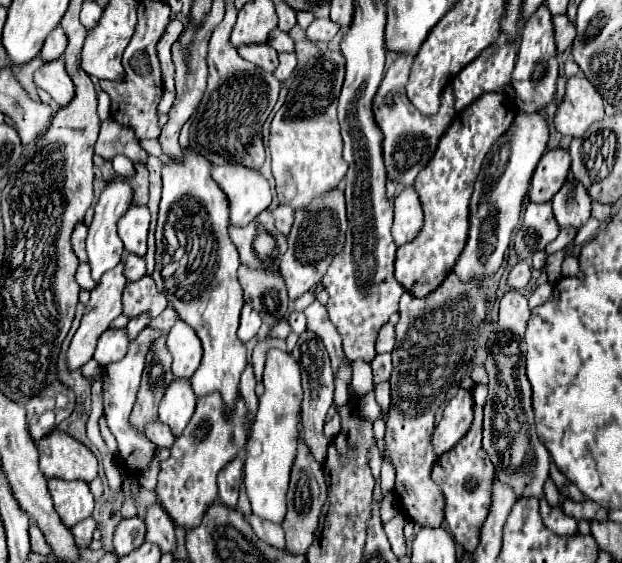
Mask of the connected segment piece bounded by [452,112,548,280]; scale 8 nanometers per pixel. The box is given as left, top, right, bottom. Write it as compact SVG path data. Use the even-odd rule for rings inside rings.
M518 112L508 132L502 134L490 148L488 156L484 158L482 170L476 178L470 200L468 242L452 268L452 272L460 276L460 280L486 280L502 266L512 230L520 220L522 200L528 192L532 172L540 156L544 154L546 144L548 144L548 124L544 120L544 114Z

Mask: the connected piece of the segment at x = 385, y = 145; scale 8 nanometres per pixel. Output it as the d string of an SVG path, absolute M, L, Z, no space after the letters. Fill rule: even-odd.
M400 54L394 60L394 64L384 74L384 80L374 96L374 102L372 102L374 120L384 136L382 138L382 152L384 152L388 180L404 184L404 186L412 186L418 172L422 168L426 168L426 164L430 162L430 158L434 156L434 152L438 148L440 136L446 132L448 124L456 116L456 110L452 106L452 88L450 86L442 92L442 104L440 104L440 110L436 114L424 116L412 106L412 102L406 96L410 60L412 60L412 56L404 56L404 54Z

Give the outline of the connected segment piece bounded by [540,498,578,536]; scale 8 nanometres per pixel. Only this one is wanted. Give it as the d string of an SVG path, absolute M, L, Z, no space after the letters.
M544 498L540 500L540 514L546 524L556 534L578 534L578 522L572 516L566 516L562 508L552 508Z

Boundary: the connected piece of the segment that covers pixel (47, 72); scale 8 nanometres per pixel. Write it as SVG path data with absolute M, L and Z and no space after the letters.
M62 58L46 62L42 68L38 68L34 80L38 80L36 86L46 90L58 102L58 106L66 106L74 96L74 82L68 76Z

